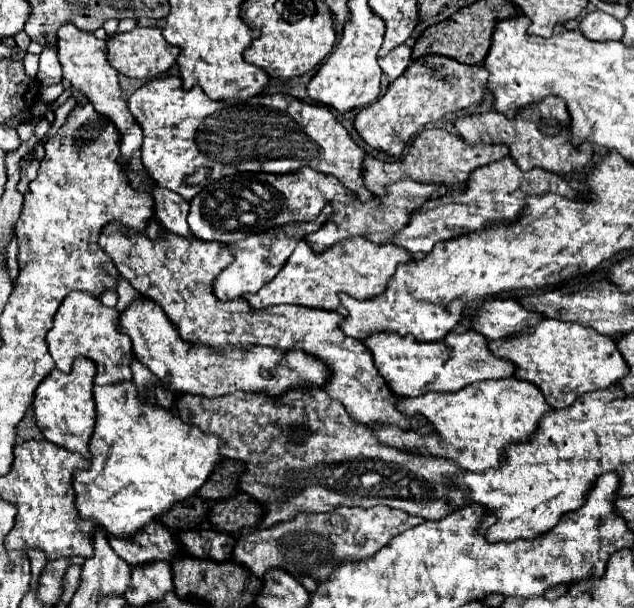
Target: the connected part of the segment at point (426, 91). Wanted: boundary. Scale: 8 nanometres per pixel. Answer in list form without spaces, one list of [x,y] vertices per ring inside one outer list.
[[[427,54],[419,60],[413,60],[409,64],[409,70],[401,74],[401,78],[391,82],[387,92],[379,100],[365,106],[357,114],[355,128],[369,146],[399,158],[407,148],[407,144],[411,142],[411,138],[425,124],[437,122],[449,112],[481,104],[487,94],[487,82],[489,72],[481,64],[469,66],[449,56]]]

